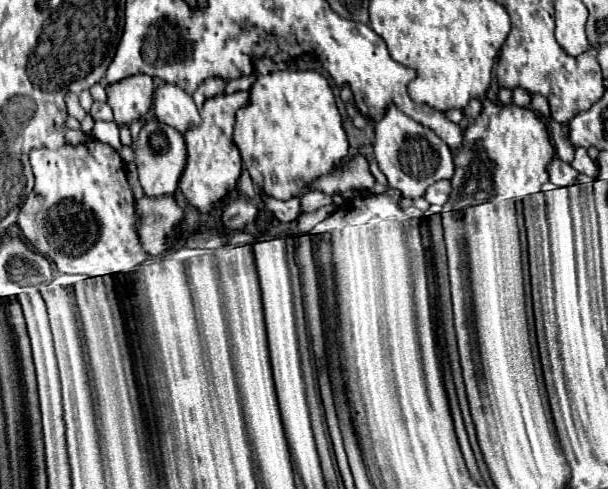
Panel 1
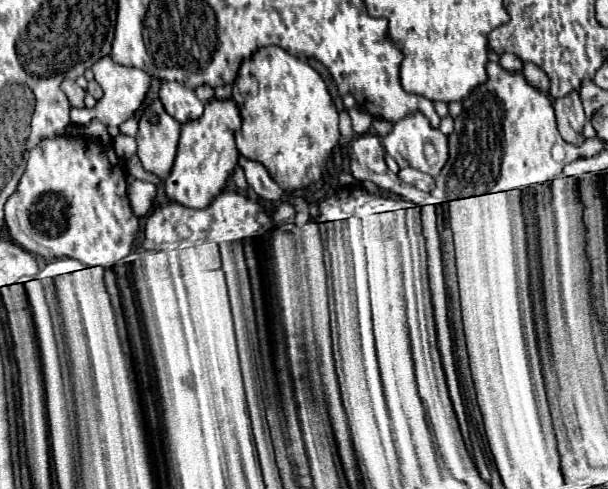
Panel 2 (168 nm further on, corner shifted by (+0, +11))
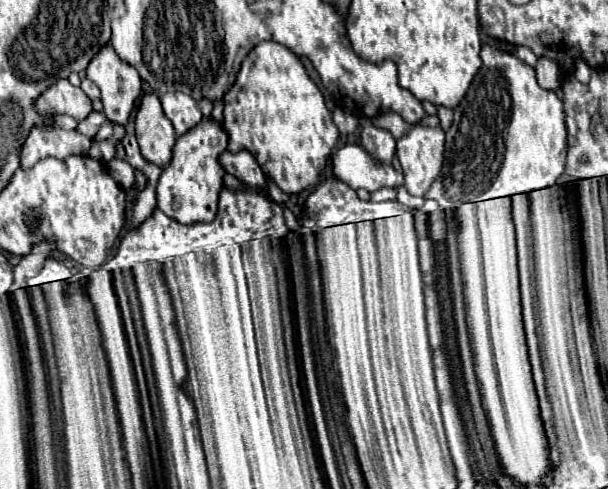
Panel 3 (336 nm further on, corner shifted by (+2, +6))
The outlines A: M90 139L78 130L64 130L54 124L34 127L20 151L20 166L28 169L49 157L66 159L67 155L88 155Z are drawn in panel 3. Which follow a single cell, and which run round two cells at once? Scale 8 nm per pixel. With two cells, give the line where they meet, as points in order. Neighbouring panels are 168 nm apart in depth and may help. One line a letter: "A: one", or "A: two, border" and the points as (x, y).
A: one

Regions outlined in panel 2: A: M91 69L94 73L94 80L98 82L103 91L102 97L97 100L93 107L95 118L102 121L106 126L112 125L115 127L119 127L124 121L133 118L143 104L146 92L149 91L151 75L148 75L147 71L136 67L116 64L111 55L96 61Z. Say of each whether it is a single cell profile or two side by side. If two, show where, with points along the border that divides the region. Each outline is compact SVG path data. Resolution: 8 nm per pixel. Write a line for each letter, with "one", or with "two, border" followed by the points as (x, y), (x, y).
A: one

